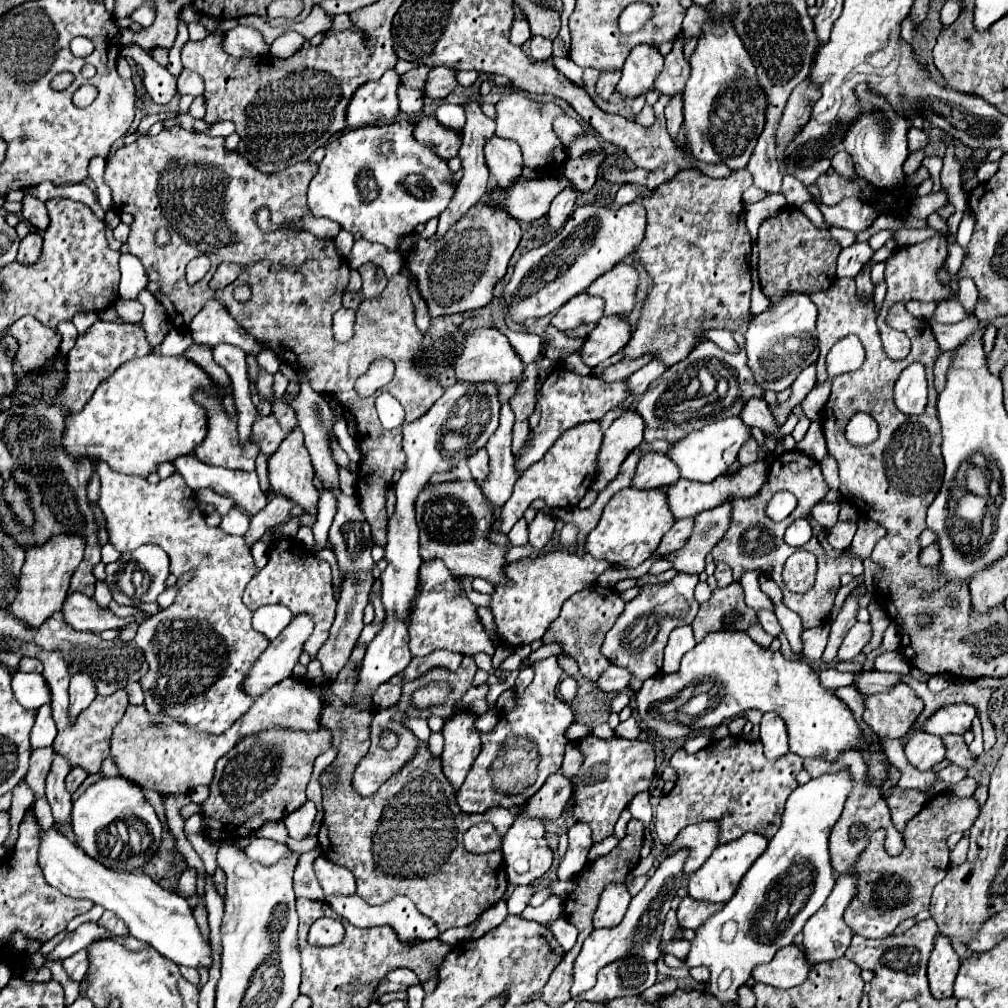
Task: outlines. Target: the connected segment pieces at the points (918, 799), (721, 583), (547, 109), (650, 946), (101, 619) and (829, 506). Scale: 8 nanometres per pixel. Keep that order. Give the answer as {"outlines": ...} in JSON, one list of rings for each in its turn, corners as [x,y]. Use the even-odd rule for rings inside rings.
{"outlines":[[[[896,786],[896,790],[892,790],[888,796],[886,796],[886,801],[890,809],[891,819],[896,826],[896,830],[900,834],[904,834],[904,826],[908,820],[912,820],[924,806],[926,802],[925,794],[922,794],[917,791],[917,794],[914,794],[914,798],[910,798],[910,792],[902,790]]],[[[720,562],[720,564],[718,564],[718,568],[716,568],[714,576],[716,576],[716,580],[718,580],[718,588],[730,586],[730,584],[734,582],[734,578],[732,578],[732,568],[728,568],[724,562]]],[[[522,92],[506,94],[502,96],[496,105],[496,134],[500,138],[514,140],[524,154],[524,166],[530,166],[534,170],[560,170],[560,166],[568,160],[568,152],[560,138],[552,130],[552,122],[556,116],[564,114],[562,108],[554,104],[540,104],[530,98],[526,98]]],[[[678,850],[676,854],[664,858],[662,864],[658,866],[656,874],[632,898],[622,924],[618,924],[616,928],[594,930],[586,938],[586,942],[582,946],[582,952],[580,952],[580,956],[576,958],[576,964],[574,964],[574,984],[572,984],[572,990],[570,990],[572,998],[576,998],[582,992],[588,992],[596,984],[598,970],[604,968],[606,964],[618,960],[618,958],[624,958],[628,954],[640,954],[640,956],[648,958],[650,962],[660,958],[658,942],[662,938],[662,924],[664,924],[664,918],[666,918],[666,914],[670,910],[670,900],[676,896],[678,888],[686,880],[686,874],[682,872],[686,856],[688,856],[688,850]]],[[[72,594],[64,600],[62,606],[62,614],[64,620],[74,626],[76,630],[86,630],[86,632],[104,632],[104,630],[118,630],[124,628],[132,622],[142,624],[144,620],[148,620],[152,614],[150,612],[138,612],[134,616],[126,616],[126,618],[118,618],[116,614],[112,614],[106,608],[100,608],[96,602],[92,602],[88,596],[84,594]]],[[[819,502],[811,509],[811,516],[824,528],[832,528],[838,521],[839,503]]]]}

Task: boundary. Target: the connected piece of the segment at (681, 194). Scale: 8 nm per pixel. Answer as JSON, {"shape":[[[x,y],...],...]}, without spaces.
{"shape":[[[746,168],[734,170],[728,178],[708,178],[698,170],[680,170],[670,182],[664,182],[654,190],[652,198],[642,200],[648,210],[644,242],[636,250],[634,258],[644,264],[652,286],[640,310],[640,318],[630,342],[624,346],[624,358],[640,358],[652,354],[654,360],[672,366],[684,360],[696,342],[706,340],[702,330],[722,328],[744,334],[750,322],[750,252],[752,240],[744,224],[742,192],[752,184],[752,174]]]}

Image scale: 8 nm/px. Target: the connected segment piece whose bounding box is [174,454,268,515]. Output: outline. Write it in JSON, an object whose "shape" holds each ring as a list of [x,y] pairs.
{"shape":[[[186,454],[174,460],[176,470],[184,476],[186,484],[192,490],[210,488],[216,494],[232,498],[246,512],[257,514],[268,503],[267,497],[258,486],[256,472],[228,470],[200,462],[194,454]]]}

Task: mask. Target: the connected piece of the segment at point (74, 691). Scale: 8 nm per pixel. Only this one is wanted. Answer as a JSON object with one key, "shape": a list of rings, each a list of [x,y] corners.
{"shape":[[[78,672],[72,676],[72,680],[70,680],[70,712],[68,712],[68,718],[72,724],[78,718],[78,714],[82,710],[86,710],[92,704],[92,700],[96,698],[96,690],[92,684],[94,684],[92,676],[86,672]]]}

